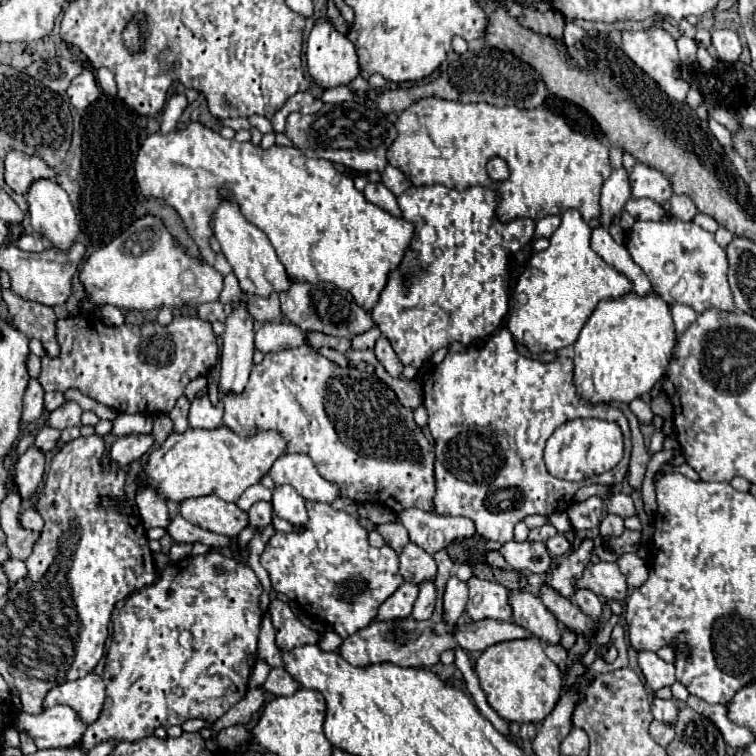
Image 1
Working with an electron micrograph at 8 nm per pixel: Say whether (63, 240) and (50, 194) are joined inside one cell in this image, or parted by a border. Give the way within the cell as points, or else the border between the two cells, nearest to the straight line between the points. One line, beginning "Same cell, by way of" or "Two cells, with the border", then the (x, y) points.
Same cell, by way of (63, 236), (57, 215)

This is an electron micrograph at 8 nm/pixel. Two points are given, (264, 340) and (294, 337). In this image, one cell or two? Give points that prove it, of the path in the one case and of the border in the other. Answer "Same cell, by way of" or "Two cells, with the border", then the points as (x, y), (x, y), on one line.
Same cell, by way of (279, 340)

